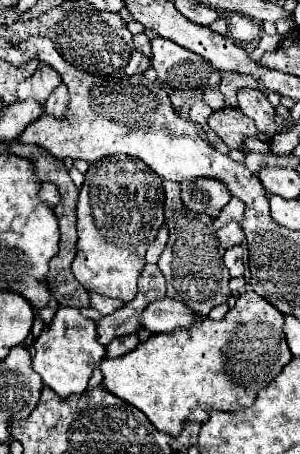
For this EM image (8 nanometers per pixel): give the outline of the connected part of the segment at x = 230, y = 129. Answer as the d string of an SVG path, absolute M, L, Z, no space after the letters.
M223 108L217 110L209 116L209 128L233 150L243 150L243 144L247 138L257 138L261 142L267 142L267 136L263 136L257 128L255 122L247 116L243 116L243 112L239 112L239 108Z

